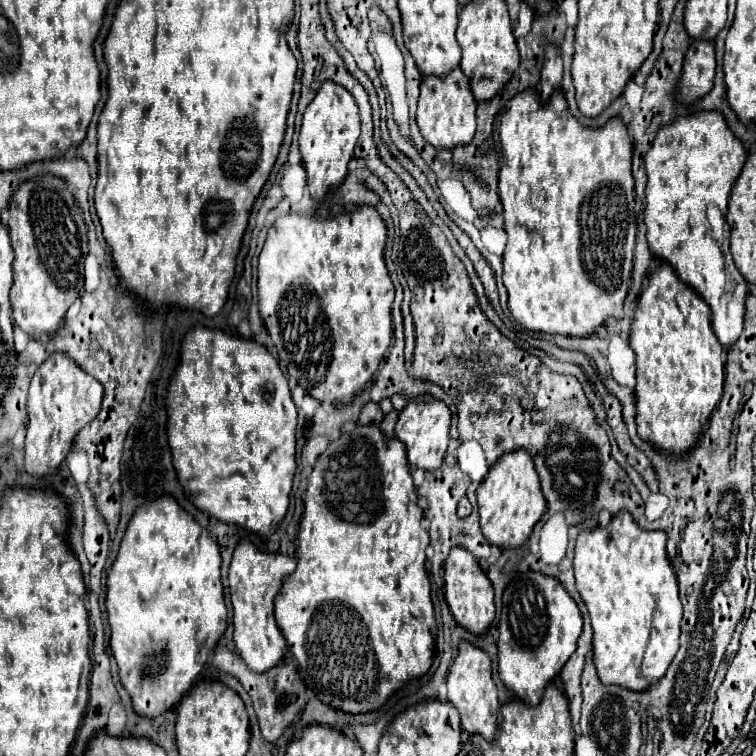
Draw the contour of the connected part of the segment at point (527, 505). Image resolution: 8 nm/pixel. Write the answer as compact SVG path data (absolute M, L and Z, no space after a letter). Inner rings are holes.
M524 449L510 451L500 457L490 467L486 479L480 483L476 493L480 509L480 529L486 541L500 549L516 549L524 545L546 509L546 499L540 489L540 479L534 469L534 461Z

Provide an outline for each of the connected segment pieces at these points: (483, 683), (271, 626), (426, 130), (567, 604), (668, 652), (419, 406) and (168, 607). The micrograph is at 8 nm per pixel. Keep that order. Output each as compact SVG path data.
M462 641L458 645L458 655L448 669L446 687L448 687L448 703L456 707L462 717L462 729L468 731L470 735L480 733L486 741L492 741L492 737L498 731L500 703L498 703L498 689L492 681L492 667L488 653Z
M242 541L230 563L230 597L234 605L234 643L238 655L252 671L268 671L276 667L286 653L286 639L274 621L274 597L282 587L284 577L292 575L296 559L282 553L264 553L250 541Z
M456 67L448 77L424 77L420 85L416 123L424 139L436 149L452 149L456 145L470 145L476 131L476 99L468 87L468 79Z
M528 571L528 573L518 573L510 585L504 589L504 599L502 599L502 615L498 623L498 675L502 683L514 691L514 695L524 701L524 705L532 707L540 703L540 697L544 693L544 685L548 685L560 669L566 665L568 657L576 651L576 641L582 633L582 615L578 605L572 601L572 597L566 593L562 583L556 577Z
M620 511L608 527L580 533L574 573L592 619L600 681L632 691L644 691L660 681L678 651L682 623L678 581L666 555L666 533L640 529L628 511Z
M422 395L402 409L396 423L396 437L406 445L406 457L410 465L420 467L424 471L436 471L444 461L444 453L448 447L448 429L450 409L442 401L430 395Z
M166 495L136 509L108 573L106 609L112 631L110 647L118 663L120 681L132 697L134 711L142 717L158 717L174 709L192 689L210 651L226 631L228 615L220 581L220 549L208 531L172 497Z

